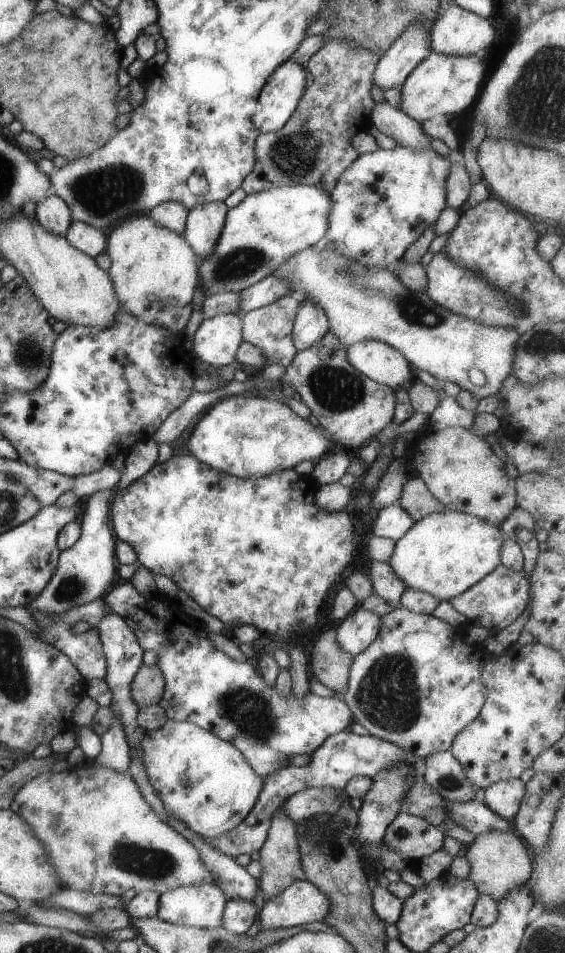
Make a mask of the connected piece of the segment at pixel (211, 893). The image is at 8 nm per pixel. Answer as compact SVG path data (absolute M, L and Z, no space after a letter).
M202 881L199 886L179 886L159 893L157 918L168 924L192 928L220 928L227 898L218 886Z

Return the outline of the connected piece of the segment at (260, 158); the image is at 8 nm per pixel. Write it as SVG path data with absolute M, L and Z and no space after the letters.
M333 38L307 60L304 66L311 80L306 80L307 86L303 88L295 110L279 130L259 134L255 140L255 164L240 186L245 195L291 184L315 186L325 192L330 192L335 187L341 172L358 157L349 142L351 135L372 126L370 110L375 102L371 99L369 89L372 85L372 74L379 59L379 53L363 47L354 47L347 39Z

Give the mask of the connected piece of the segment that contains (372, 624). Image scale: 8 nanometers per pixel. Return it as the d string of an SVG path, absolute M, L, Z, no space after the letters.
M358 607L339 622L336 628L337 646L354 657L377 637L380 625L380 618L375 613Z

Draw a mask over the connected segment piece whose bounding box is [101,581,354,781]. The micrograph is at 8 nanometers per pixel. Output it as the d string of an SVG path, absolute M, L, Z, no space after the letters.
M125 581L105 593L101 599L103 604L109 606L114 614L122 615L122 620L126 626L132 629L141 650L153 650L157 654L156 664L165 678L165 690L163 690L163 696L159 700L158 706L164 711L166 718L191 722L213 734L216 738L227 742L239 750L253 772L262 781L269 774L287 768L285 764L289 758L302 754L310 755L331 734L349 729L354 720L342 697L324 698L315 696L313 692L307 692L301 698L297 698L292 693L287 696L279 696L279 692L275 690L275 684L267 685L263 682L256 665L247 660L236 662L220 652L205 636L206 632L195 622L192 622L187 614L178 611L173 601L167 597L159 595L155 598L145 598L139 596L135 592L135 588Z

